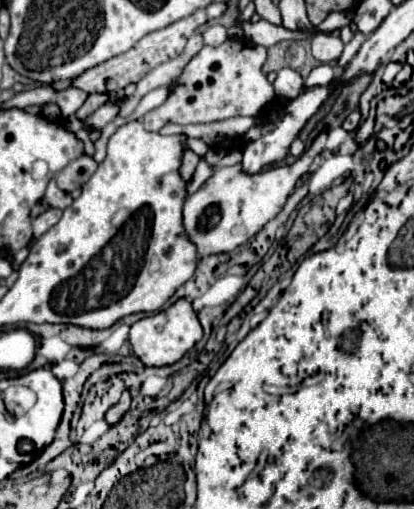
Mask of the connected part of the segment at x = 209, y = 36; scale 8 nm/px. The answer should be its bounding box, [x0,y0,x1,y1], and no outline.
[203,24,229,46]

